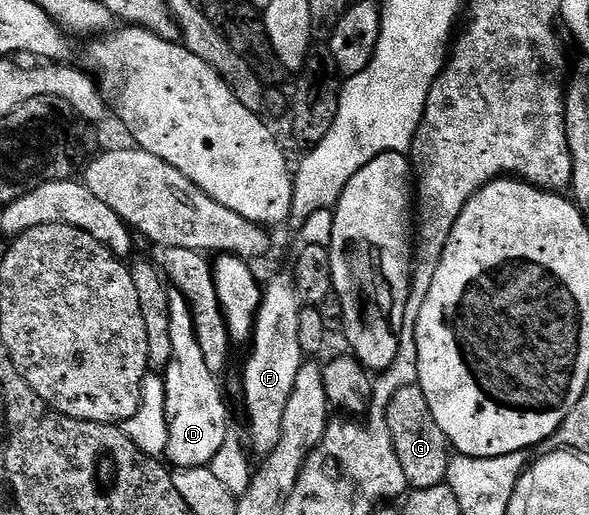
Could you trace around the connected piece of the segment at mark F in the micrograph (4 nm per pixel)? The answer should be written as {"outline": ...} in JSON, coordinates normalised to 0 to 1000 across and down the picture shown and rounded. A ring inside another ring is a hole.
{"outline":[[[494,530],[472,534],[457,555],[453,550],[447,557],[441,604],[435,608],[435,635],[428,641],[428,682],[414,711],[414,788],[421,794],[418,858],[430,883],[452,885],[467,870],[486,783],[492,779],[492,761],[499,761],[499,738],[506,738],[509,713],[520,701],[520,689],[506,668],[506,614],[511,600],[509,573],[503,569],[503,548]]]}

